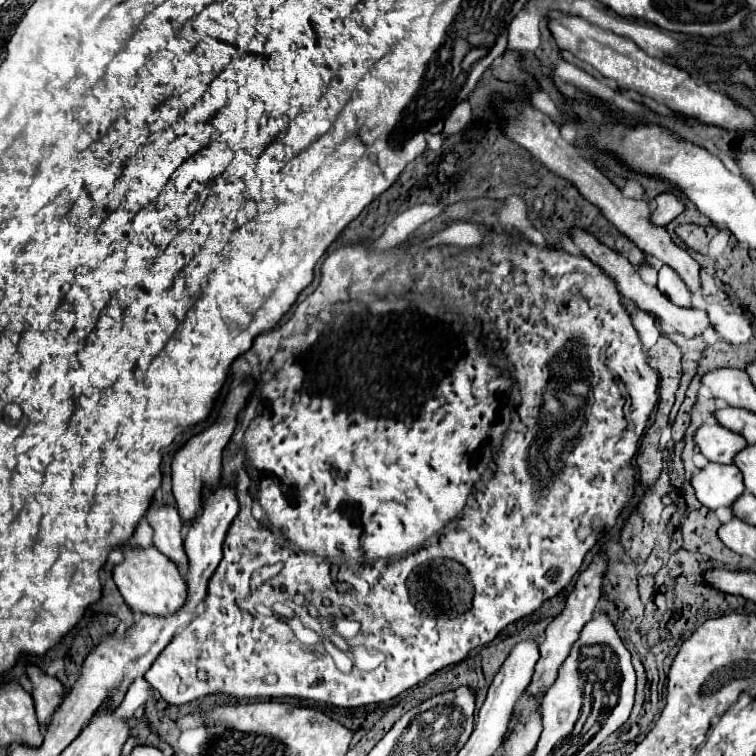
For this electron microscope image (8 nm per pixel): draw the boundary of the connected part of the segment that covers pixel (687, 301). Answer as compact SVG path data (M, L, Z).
M662 265L658 269L658 289L670 297L676 305L682 307L692 307L692 293L686 289L684 281L676 275L676 271L668 265Z

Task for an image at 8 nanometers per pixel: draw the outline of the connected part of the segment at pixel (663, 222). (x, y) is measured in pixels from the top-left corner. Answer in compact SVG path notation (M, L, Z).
M662 193L656 197L656 209L650 215L650 221L658 227L666 227L682 211L684 211L684 205L672 193Z

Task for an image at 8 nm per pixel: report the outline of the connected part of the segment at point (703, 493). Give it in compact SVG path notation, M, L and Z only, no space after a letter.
M710 463L692 477L692 487L696 489L698 501L708 509L730 507L744 493L742 471L736 465Z

